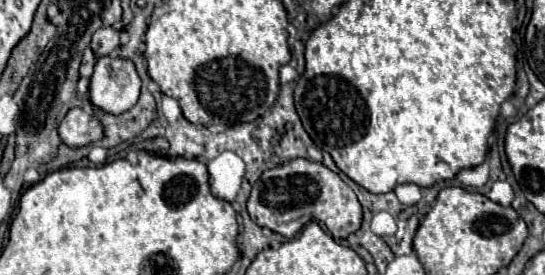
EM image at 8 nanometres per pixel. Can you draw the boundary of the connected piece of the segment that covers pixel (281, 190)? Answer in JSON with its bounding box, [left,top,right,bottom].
[247,158,361,238]

